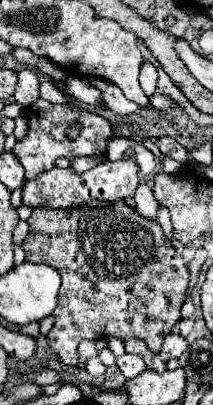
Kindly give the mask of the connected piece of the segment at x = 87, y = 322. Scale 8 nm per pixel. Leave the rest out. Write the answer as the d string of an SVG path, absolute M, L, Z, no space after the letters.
M89 201L87 205L71 209L33 209L27 223L29 235L23 243L27 261L51 265L63 279L61 299L53 311L55 325L47 335L49 347L61 363L77 365L75 353L83 339L117 337L125 341L137 337L143 339L151 351L157 353L161 349L163 337L169 335L181 319L179 311L189 287L189 265L183 261L175 243L163 235L157 221L135 213L125 201Z

